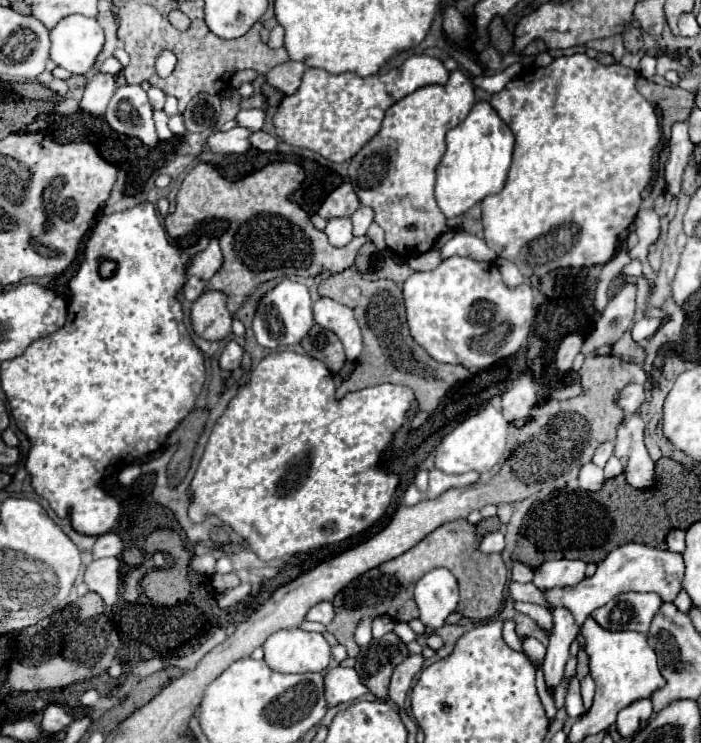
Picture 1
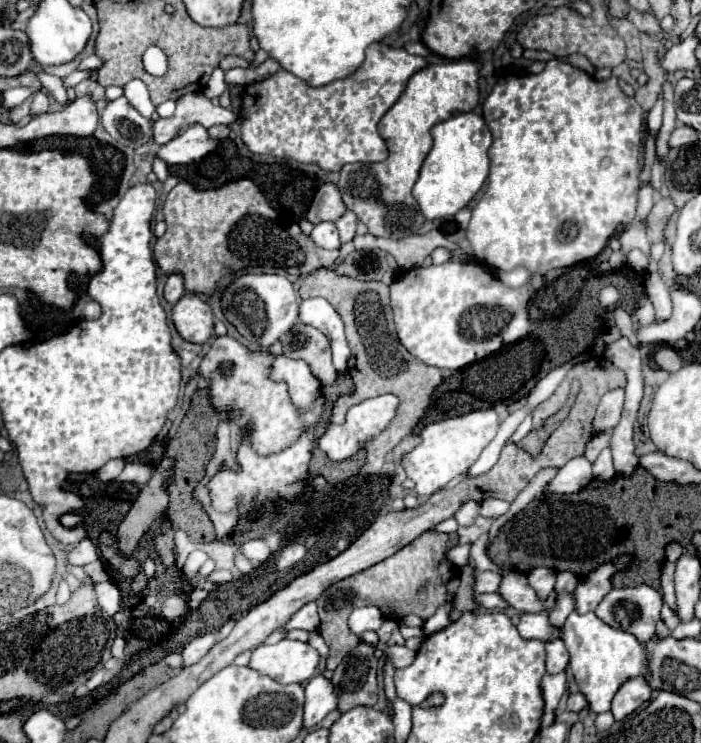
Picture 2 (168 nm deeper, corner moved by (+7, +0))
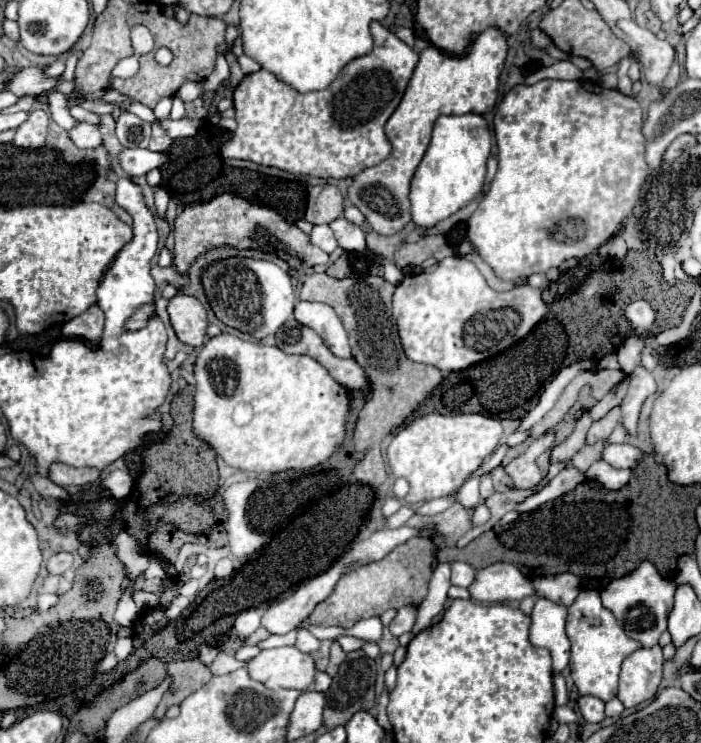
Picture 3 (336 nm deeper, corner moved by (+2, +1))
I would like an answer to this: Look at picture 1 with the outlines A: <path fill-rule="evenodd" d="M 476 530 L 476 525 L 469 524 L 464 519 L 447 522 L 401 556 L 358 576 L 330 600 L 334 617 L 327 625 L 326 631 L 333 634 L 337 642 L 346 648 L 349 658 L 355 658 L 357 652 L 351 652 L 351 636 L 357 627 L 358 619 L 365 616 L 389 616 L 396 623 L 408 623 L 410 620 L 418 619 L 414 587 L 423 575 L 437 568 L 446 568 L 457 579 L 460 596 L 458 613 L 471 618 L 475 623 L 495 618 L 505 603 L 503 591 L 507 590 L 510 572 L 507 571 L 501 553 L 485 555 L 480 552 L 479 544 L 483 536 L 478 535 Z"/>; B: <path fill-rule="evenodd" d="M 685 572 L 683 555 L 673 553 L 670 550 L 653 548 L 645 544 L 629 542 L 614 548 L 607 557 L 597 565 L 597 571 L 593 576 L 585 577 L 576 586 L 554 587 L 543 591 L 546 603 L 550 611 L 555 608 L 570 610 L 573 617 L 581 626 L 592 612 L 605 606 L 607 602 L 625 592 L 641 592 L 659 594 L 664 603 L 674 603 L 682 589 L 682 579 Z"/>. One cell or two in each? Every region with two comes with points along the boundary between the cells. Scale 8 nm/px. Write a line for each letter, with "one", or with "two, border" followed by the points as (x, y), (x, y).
A: one
B: one

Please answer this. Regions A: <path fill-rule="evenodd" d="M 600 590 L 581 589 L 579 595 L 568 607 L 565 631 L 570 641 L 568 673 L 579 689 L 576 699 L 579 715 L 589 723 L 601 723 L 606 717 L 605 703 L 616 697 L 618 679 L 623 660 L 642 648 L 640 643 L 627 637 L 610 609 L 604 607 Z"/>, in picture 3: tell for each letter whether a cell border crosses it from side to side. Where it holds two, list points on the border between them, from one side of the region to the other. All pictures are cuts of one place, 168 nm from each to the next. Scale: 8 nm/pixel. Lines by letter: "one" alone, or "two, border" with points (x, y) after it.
A: two, border (578, 695), (590, 694), (598, 696), (605, 702)

